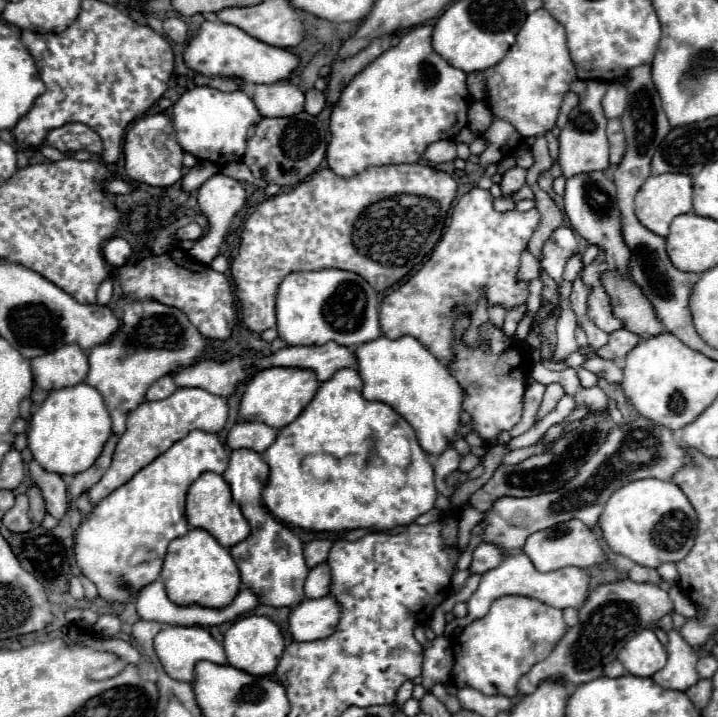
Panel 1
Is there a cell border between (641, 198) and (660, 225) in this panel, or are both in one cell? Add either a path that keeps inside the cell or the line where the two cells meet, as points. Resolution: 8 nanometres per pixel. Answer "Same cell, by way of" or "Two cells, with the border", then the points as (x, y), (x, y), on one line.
Same cell, by way of (644, 216)

